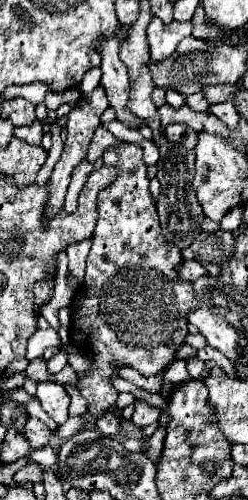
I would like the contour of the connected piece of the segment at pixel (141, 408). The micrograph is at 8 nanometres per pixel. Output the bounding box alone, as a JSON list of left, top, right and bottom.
[131,400,159,428]

